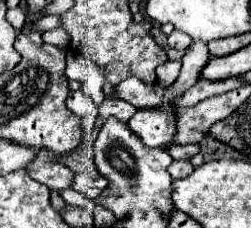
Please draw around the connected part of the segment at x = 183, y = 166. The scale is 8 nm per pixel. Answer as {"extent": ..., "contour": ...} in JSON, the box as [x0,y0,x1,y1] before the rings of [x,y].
{"extent":[169,161,195,179],"contour":[[[173,161],[173,163],[169,165],[169,175],[171,175],[173,179],[183,179],[183,177],[191,175],[193,169],[195,169],[195,167],[193,167],[189,161]]]}

